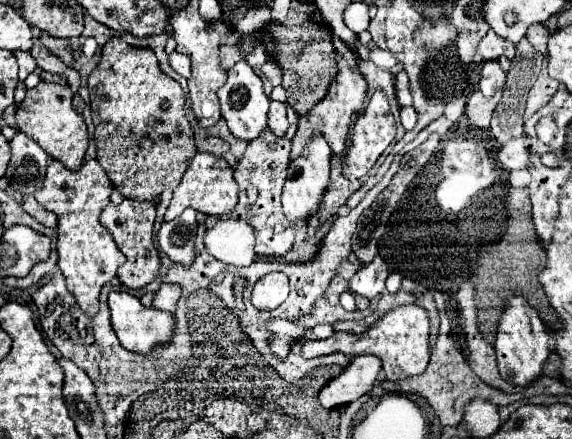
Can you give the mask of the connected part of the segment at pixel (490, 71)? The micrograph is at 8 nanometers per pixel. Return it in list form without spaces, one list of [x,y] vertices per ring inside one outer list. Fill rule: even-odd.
[[[495,60],[485,62],[481,68],[481,82],[479,82],[479,90],[483,92],[483,96],[491,98],[503,84],[505,84],[505,72],[501,70],[499,62]]]

